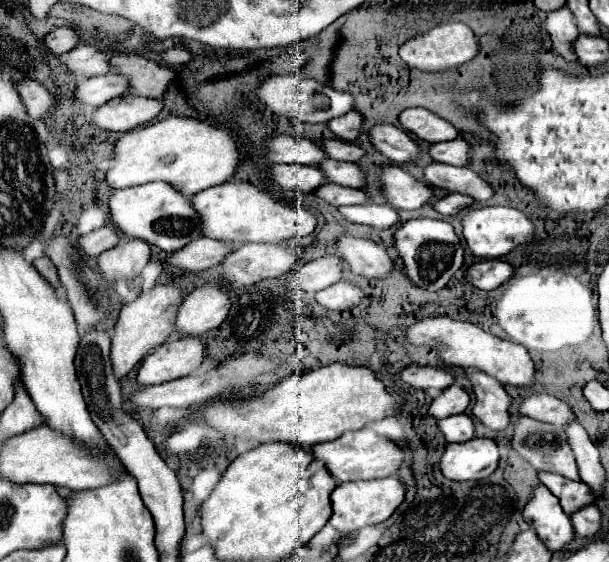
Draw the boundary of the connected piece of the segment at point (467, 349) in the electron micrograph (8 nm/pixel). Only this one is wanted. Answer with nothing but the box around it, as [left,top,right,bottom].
[404,316,534,386]

